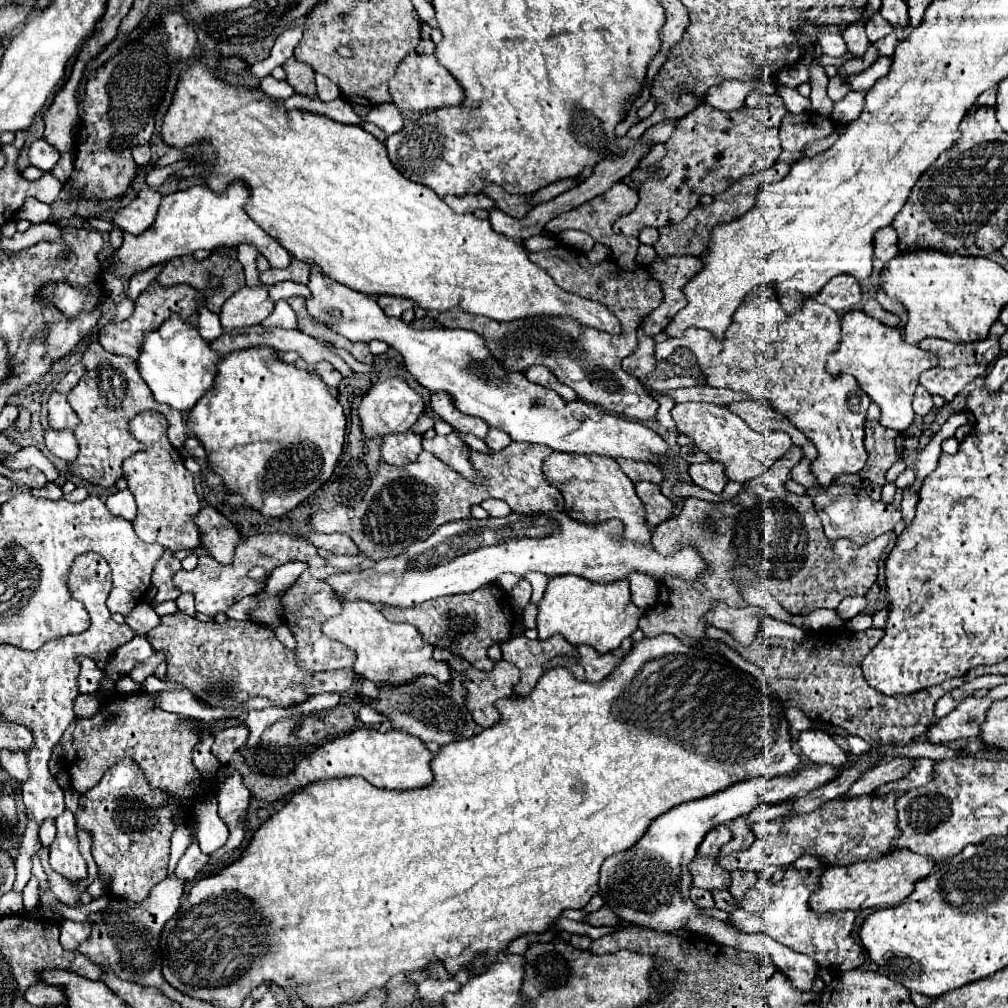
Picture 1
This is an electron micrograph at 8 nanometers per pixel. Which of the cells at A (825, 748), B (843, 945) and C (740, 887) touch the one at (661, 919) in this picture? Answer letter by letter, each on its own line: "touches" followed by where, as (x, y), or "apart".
A: touches (826, 763)
B: touches (778, 942)
C: apart

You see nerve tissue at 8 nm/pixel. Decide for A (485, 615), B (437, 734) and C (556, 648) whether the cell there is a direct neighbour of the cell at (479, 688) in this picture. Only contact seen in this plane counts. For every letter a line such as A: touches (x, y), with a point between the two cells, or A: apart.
A: touches (482, 669)
B: touches (465, 703)
C: touches (519, 672)

